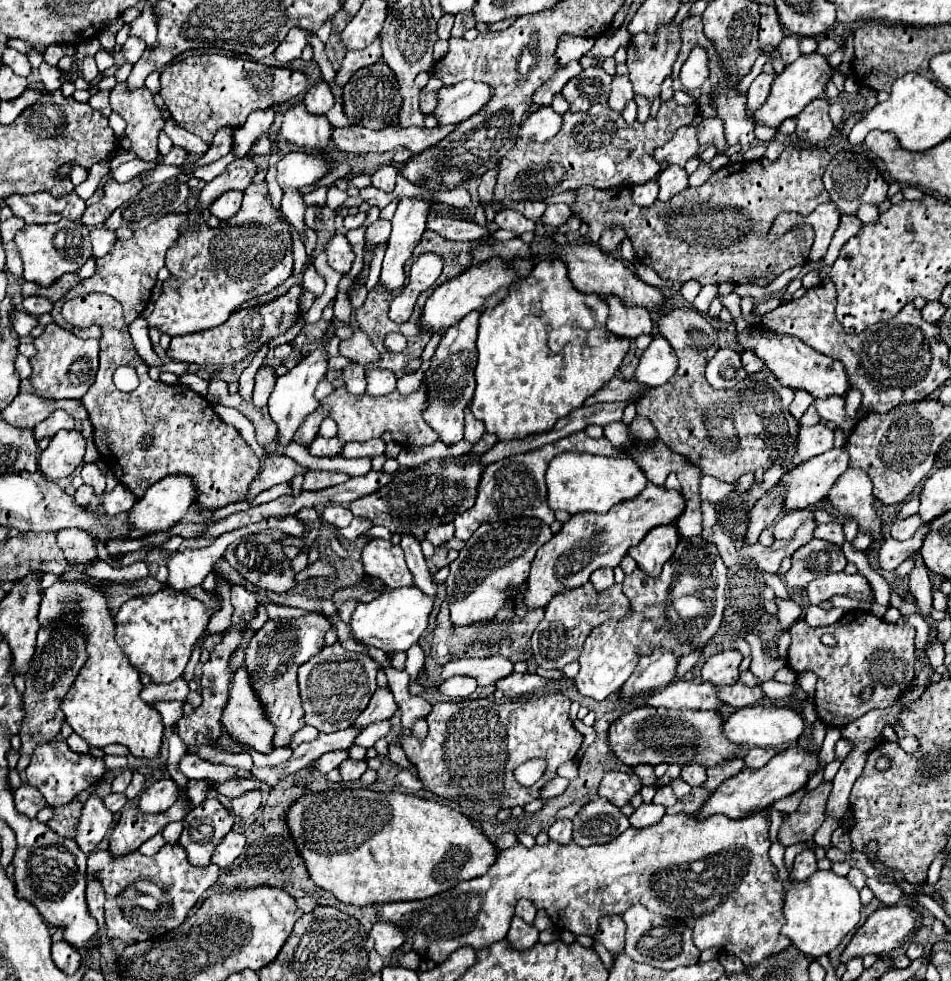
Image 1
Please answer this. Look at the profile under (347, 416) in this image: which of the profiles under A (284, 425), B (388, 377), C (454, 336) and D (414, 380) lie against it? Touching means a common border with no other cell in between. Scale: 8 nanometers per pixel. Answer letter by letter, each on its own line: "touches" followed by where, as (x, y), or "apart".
A: touches (304, 419)
B: touches (379, 395)
C: touches (426, 410)
D: touches (412, 391)

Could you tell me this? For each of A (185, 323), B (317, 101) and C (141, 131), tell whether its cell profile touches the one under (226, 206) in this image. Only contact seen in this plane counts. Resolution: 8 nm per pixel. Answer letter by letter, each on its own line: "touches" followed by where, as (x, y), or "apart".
A: touches (237, 210)
B: apart
C: apart

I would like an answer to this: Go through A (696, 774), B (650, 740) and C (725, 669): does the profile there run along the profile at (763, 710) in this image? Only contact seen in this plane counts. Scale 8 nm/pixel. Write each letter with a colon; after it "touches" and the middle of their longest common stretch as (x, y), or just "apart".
A: apart
B: touches (729, 739)
C: apart

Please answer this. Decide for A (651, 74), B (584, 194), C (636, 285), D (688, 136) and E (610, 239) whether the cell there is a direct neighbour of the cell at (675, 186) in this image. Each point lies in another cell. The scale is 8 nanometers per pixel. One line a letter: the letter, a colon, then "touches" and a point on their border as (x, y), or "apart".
A: apart
B: touches (673, 196)
C: apart
D: touches (677, 165)
E: apart

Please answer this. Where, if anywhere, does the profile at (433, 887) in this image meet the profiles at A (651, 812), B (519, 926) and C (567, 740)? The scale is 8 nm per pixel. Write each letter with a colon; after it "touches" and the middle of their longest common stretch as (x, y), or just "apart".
A: apart
B: apart
C: touches (460, 811)

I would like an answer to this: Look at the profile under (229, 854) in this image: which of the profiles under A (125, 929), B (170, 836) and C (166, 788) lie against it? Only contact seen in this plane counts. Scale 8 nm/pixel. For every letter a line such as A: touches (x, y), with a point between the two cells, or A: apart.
A: touches (216, 865)
B: apart
C: apart

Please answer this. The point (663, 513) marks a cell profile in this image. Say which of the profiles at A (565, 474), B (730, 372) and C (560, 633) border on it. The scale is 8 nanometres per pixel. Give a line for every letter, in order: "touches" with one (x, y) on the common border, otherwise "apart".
A: touches (613, 506)
B: apart
C: touches (565, 590)

